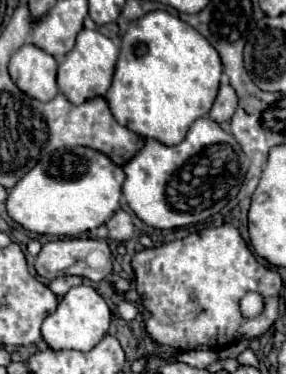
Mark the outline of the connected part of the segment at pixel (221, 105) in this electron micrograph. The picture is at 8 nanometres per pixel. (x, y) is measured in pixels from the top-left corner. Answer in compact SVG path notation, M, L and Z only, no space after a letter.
M222 85L218 91L218 97L210 109L210 117L218 123L230 121L236 107L238 107L238 97L236 97L234 89L230 85Z

